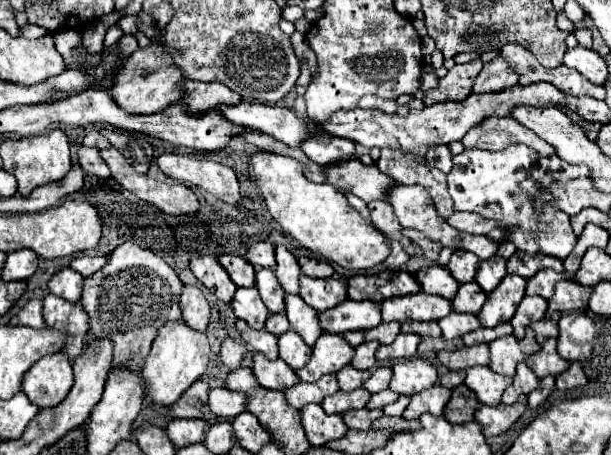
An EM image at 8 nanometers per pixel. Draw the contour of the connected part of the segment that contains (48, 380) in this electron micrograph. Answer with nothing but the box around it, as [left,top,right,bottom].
[22,352,72,408]

